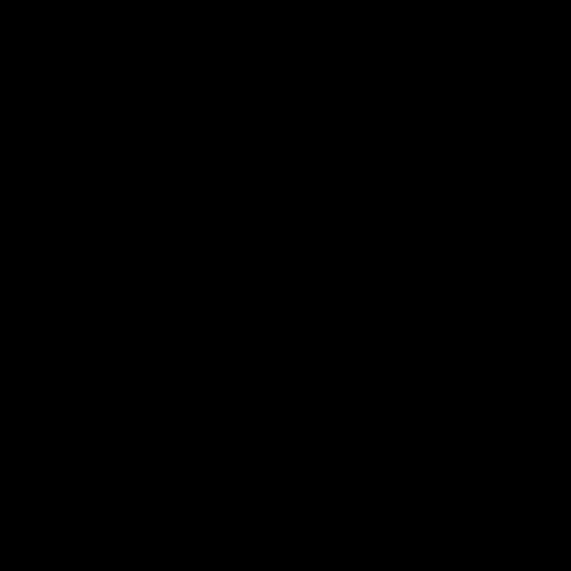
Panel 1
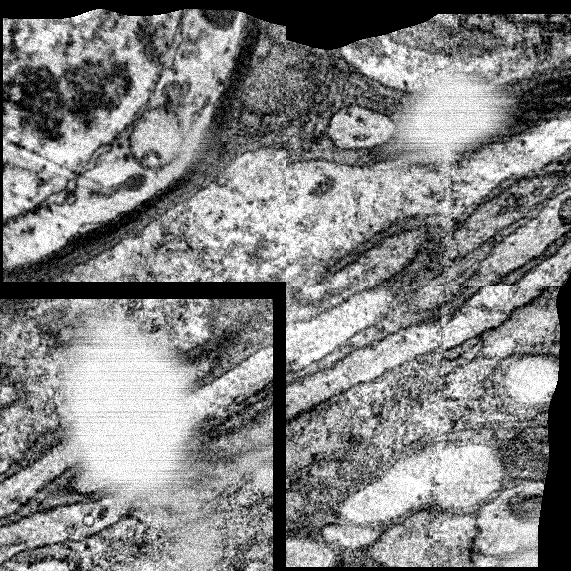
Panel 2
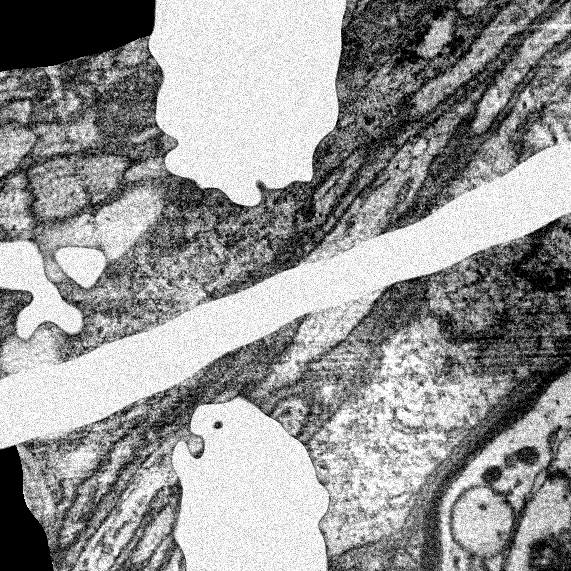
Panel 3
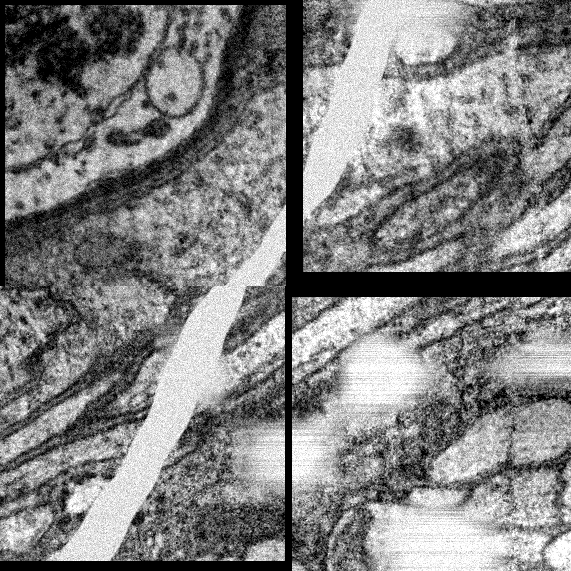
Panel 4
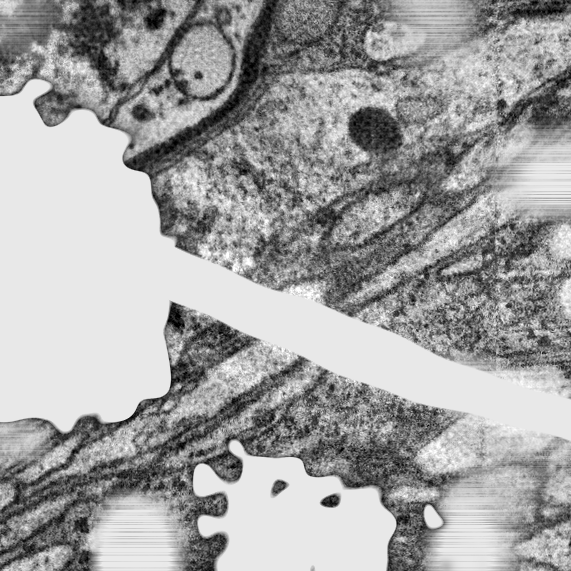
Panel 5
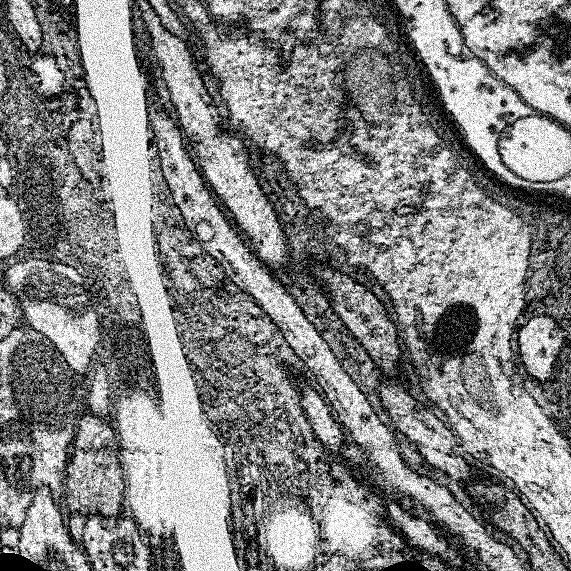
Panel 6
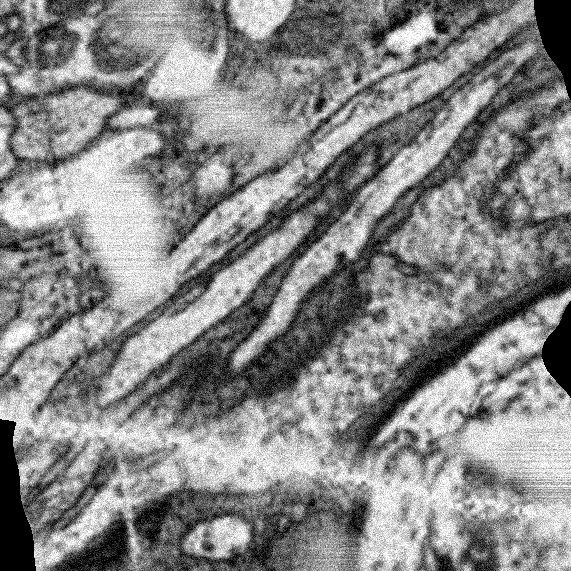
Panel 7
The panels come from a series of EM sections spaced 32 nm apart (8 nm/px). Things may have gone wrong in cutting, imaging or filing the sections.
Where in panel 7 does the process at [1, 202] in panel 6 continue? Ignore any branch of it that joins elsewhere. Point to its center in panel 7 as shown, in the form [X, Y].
[257, 17]

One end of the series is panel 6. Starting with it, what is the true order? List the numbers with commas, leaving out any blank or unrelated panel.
6, 5, 3, 4, 2, 7

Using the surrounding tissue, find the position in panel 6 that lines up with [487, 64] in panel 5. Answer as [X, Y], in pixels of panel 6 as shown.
[527, 438]

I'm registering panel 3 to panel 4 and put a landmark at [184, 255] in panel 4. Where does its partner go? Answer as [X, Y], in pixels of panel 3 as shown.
[444, 363]

